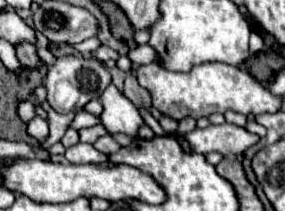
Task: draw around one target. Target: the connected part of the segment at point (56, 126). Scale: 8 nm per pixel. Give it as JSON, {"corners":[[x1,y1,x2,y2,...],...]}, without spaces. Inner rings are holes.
{"corners":[[43,103,43,109,47,111,47,117,49,117,49,127,51,127,51,143,57,143,59,139,61,139,61,135,65,133,65,129,69,127,69,123,75,119,75,115,81,111,81,109,77,109,77,111,73,111,71,115,61,115,61,113,57,113,57,111,53,111,51,109,51,105,47,105,47,103]]}

